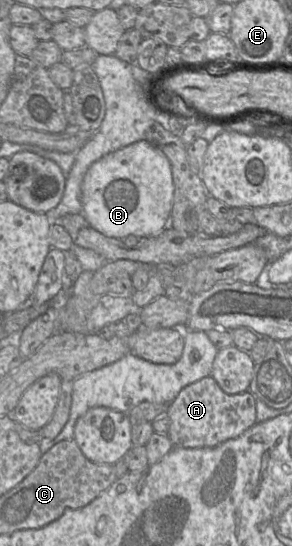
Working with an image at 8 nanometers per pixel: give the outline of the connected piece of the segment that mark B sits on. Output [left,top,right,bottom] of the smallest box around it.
[82,140,174,238]

